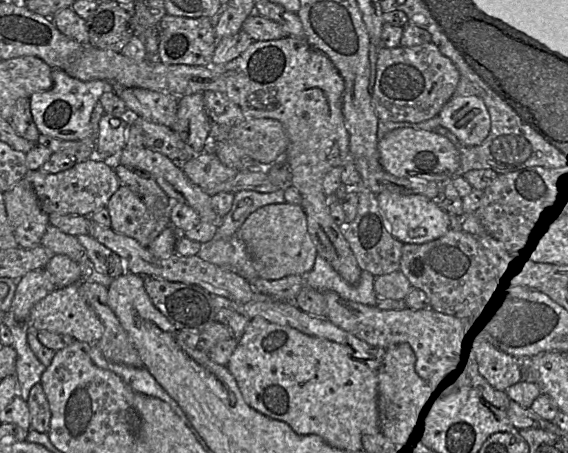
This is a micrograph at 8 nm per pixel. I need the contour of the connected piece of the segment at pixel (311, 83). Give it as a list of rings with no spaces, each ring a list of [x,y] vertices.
[[[288,35],[276,40],[254,41],[234,60],[225,64],[206,66],[152,63],[148,59],[147,61],[137,61],[126,57],[121,52],[84,45],[82,50],[78,52],[78,57],[66,67],[64,72],[81,81],[105,80],[115,86],[139,87],[176,96],[219,91],[237,104],[247,118],[279,121],[289,138],[289,145],[284,158],[291,170],[291,186],[301,194],[302,203],[300,206],[306,214],[308,231],[316,246],[318,256],[324,258],[351,285],[358,283],[362,270],[344,237],[343,228],[339,227],[330,216],[327,196],[323,190],[325,175],[332,169],[344,167],[351,161],[361,176],[363,186],[375,195],[390,191],[402,195],[422,195],[430,200],[438,200],[441,195],[441,183],[401,178],[389,174],[384,169],[379,172],[371,172],[365,162],[353,158],[349,149],[349,133],[342,113],[343,78],[331,60],[323,52],[311,46],[306,39],[296,39]]]

